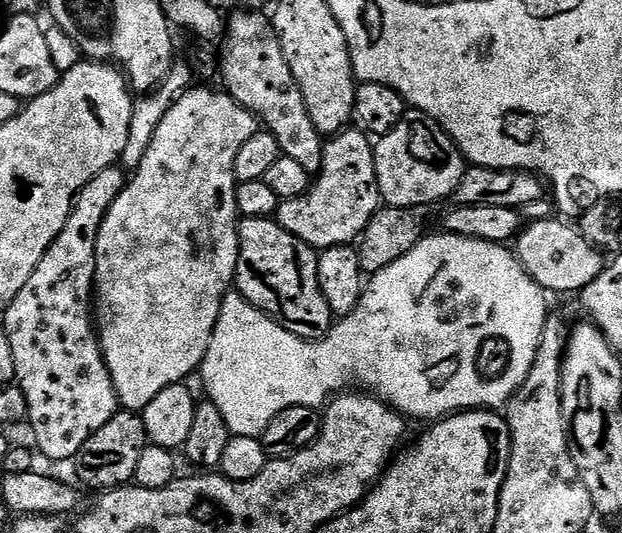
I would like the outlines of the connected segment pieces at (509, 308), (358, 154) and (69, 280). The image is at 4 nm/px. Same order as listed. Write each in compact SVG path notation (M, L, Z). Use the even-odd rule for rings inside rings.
M447 234L439 235L425 235L409 252L402 254L402 258L398 258L398 262L390 262L390 266L386 266L381 272L375 273L367 281L364 296L360 299L360 305L349 316L337 319L333 323L331 330L320 340L303 340L294 334L290 334L290 330L286 330L278 321L270 319L262 310L255 308L239 292L235 290L229 292L228 297L222 302L222 310L218 314L218 322L214 326L214 334L210 338L206 358L198 369L200 375L204 378L207 399L211 400L214 406L218 406L222 418L226 418L229 433L234 436L263 437L266 426L270 426L270 422L275 416L282 414L282 410L290 410L291 408L323 409L337 394L343 393L356 385L395 408L402 416L406 418L425 416L428 422L435 422L443 417L465 410L503 409L508 401L512 399L512 395L520 389L522 382L526 382L526 378L530 374L530 366L534 364L534 354L538 354L538 342L542 338L544 324L548 321L550 315L548 304L544 301L546 293L543 288L538 287L528 277L528 272L520 265L520 261L517 260L516 253L511 247L503 244L491 244L478 238L462 238L461 236ZM491 336L496 340L505 340L508 343L508 365L501 370L500 376L494 377L493 380L487 380L480 373L480 368L476 365L476 359L480 356L480 347Z
M349 126L343 132L336 133L324 144L320 171L315 173L311 188L298 198L281 200L274 217L276 223L317 250L359 241L363 237L368 223L376 217L376 213L382 207L380 187L374 166L374 154L372 153L373 147L373 141L368 133L360 131L355 126Z
M113 166L102 170L72 202L72 213L68 215L66 226L58 238L48 247L42 262L30 274L30 282L18 290L18 298L8 307L8 313L2 318L2 327L10 334L10 346L14 349L15 383L26 398L28 414L26 424L32 427L36 435L35 447L48 460L75 461L78 450L120 408L120 399L116 396L116 387L110 370L100 350L97 329L94 327L94 285L96 282L96 243L98 230L118 194L126 183L123 167Z

